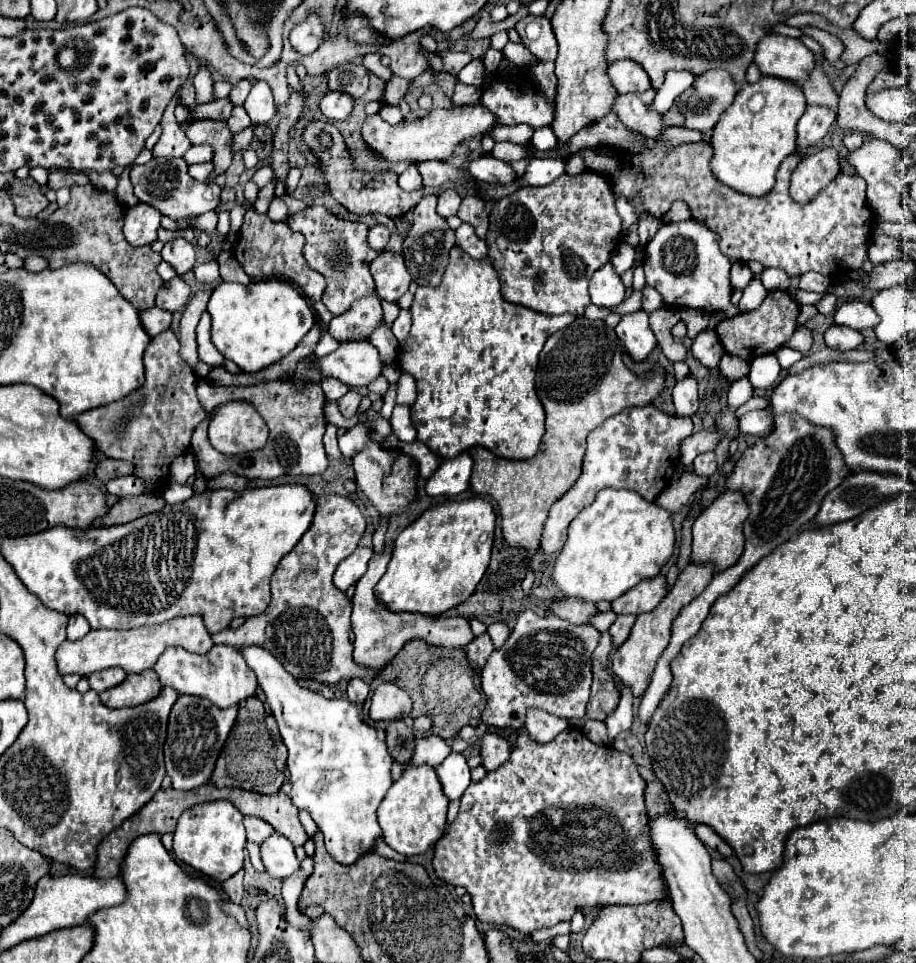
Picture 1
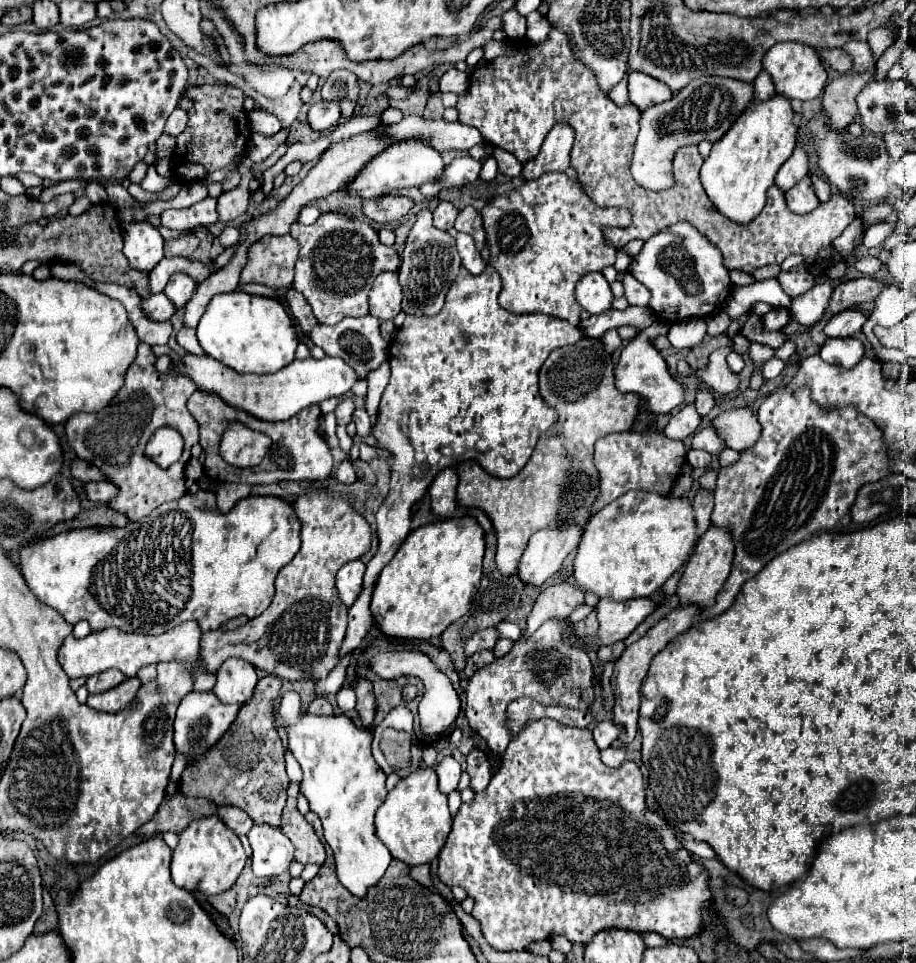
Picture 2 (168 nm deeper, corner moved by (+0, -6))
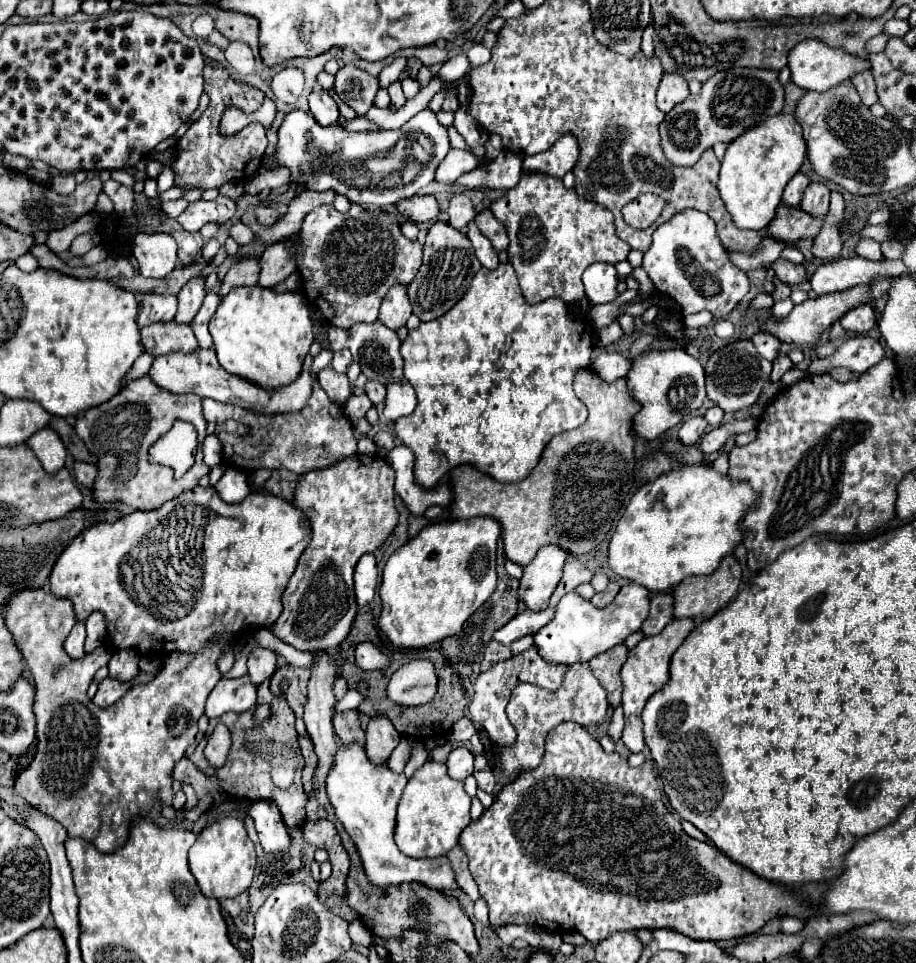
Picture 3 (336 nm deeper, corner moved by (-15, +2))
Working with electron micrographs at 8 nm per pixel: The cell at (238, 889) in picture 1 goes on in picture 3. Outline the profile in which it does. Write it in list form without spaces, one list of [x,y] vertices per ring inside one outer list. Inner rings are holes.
[[[246,892],[240,894],[240,896],[236,896],[236,898],[220,900],[220,906],[222,906],[232,918],[236,918],[236,916],[246,908],[246,904],[248,904],[248,894],[246,894]]]

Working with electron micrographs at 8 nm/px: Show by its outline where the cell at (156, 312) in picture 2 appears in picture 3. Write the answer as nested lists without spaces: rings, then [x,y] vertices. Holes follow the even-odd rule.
[[[138,294],[142,304],[142,312],[138,316],[138,326],[144,328],[156,322],[170,322],[176,314],[176,296],[160,296],[160,294]]]

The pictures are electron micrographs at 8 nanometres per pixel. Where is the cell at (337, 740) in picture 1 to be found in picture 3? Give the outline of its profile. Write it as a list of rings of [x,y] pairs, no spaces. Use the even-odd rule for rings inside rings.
[[[340,744],[334,756],[334,766],[330,768],[326,780],[326,790],[338,820],[344,824],[346,832],[352,836],[358,848],[364,872],[372,884],[396,886],[404,882],[420,882],[440,892],[460,890],[450,860],[446,856],[434,860],[416,860],[404,856],[396,846],[396,806],[406,782],[408,780],[404,774],[394,774],[388,766],[368,764],[368,756],[364,756],[364,746],[356,744],[352,748],[344,748],[344,744]]]

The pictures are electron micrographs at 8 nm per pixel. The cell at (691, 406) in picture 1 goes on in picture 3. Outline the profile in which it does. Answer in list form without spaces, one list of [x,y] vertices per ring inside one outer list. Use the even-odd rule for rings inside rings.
[[[690,416],[680,432],[678,432],[678,440],[684,444],[684,446],[694,446],[702,436],[704,436],[704,430],[706,430],[708,422],[702,418],[702,416]]]

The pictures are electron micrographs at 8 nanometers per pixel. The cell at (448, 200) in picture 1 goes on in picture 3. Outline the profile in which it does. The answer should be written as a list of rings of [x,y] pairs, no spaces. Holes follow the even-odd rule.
[[[454,194],[450,200],[448,216],[450,216],[452,228],[460,230],[462,226],[466,226],[474,218],[474,206],[472,206],[470,198],[466,194]]]

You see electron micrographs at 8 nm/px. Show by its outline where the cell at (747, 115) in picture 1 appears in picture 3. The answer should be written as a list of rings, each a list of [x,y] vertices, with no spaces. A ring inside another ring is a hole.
[[[792,114],[772,116],[772,120],[766,120],[760,128],[752,128],[752,132],[746,132],[740,140],[728,144],[722,160],[718,192],[738,228],[764,230],[770,224],[782,200],[782,192],[790,178],[800,170],[804,156],[806,144],[802,128]]]

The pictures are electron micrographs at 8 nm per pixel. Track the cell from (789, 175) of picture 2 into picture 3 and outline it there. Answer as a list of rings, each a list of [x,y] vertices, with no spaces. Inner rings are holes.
[[[798,172],[798,174],[788,182],[780,204],[788,206],[788,208],[796,208],[796,206],[800,204],[800,200],[802,200],[802,194],[804,194],[806,186],[808,186],[808,178],[806,178],[802,172]]]

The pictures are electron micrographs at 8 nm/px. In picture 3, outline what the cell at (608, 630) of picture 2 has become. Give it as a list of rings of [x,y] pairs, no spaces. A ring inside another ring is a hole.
[[[640,584],[622,586],[620,594],[604,608],[596,608],[592,602],[584,600],[576,592],[564,596],[556,606],[556,616],[550,624],[540,628],[534,636],[534,646],[540,656],[552,664],[576,664],[580,660],[590,660],[618,644],[632,632],[638,632],[642,622],[648,618],[650,592]]]

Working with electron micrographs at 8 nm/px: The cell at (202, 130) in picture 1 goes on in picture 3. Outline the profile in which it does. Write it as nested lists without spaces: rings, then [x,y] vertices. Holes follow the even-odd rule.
[[[178,198],[178,200],[172,200],[172,202],[166,202],[164,204],[164,212],[168,218],[178,218],[184,210],[186,210],[188,202],[184,198]]]

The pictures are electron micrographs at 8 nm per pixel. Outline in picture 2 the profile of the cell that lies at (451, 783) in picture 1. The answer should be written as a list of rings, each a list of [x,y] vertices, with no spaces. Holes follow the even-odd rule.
[[[447,756],[443,762],[439,762],[437,776],[439,776],[439,790],[443,794],[457,790],[457,784],[459,784],[459,778],[461,778],[459,762],[453,756]]]

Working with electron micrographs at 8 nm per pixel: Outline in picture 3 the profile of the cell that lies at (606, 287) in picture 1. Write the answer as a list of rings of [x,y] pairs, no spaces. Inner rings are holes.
[[[596,262],[592,264],[584,276],[584,290],[586,290],[586,298],[592,304],[602,304],[602,302],[612,302],[618,292],[616,292],[616,284],[618,284],[618,274],[614,264],[608,262]]]

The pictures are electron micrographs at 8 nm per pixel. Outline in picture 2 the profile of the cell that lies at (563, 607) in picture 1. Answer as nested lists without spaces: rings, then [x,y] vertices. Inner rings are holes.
[[[553,584],[541,590],[531,614],[527,616],[527,636],[533,634],[545,620],[567,620],[571,612],[583,604],[583,592],[571,584]]]

